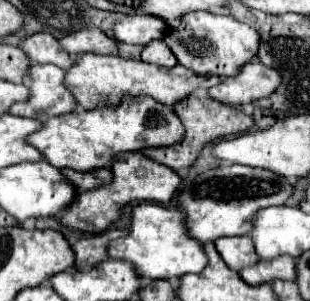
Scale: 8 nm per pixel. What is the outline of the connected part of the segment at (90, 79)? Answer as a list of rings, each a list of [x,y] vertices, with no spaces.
[[[84,54],[78,62],[66,72],[66,86],[74,94],[76,102],[84,108],[100,108],[100,106],[118,106],[124,96],[142,96],[148,94],[162,104],[176,104],[182,98],[188,98],[200,88],[210,88],[222,82],[220,76],[200,76],[184,66],[158,68],[156,64],[148,64],[142,60],[126,60],[120,56],[98,56],[98,54]]]

